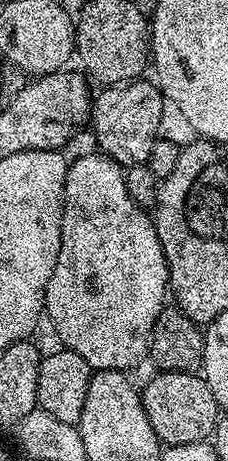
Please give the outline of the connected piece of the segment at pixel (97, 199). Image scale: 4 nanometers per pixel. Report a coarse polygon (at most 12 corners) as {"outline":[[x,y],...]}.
{"outline":[[101,151],[69,162],[45,316],[91,370],[150,355],[170,268]]}

